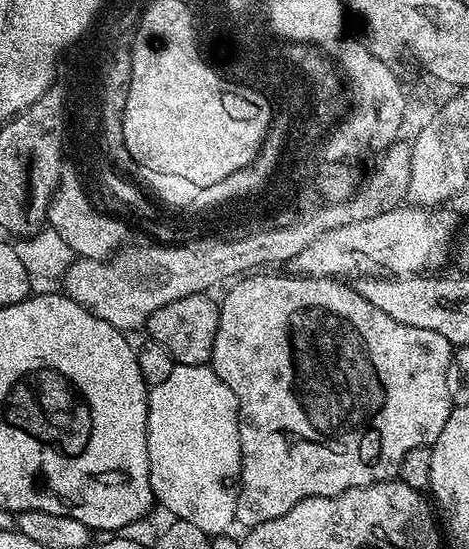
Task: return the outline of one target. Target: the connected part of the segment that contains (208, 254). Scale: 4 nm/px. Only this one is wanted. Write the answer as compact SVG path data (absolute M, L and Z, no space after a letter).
M408 140L394 141L380 154L381 166L369 178L364 178L363 184L349 200L325 203L320 216L312 221L306 220L305 225L293 226L293 229L284 229L284 232L267 233L262 229L261 236L251 233L249 238L234 241L206 239L188 243L151 243L153 245L129 243L103 261L77 257L63 274L63 292L103 319L103 323L111 323L111 327L122 331L137 329L140 325L142 328L149 316L159 311L159 307L167 307L167 303L175 303L175 299L183 299L183 295L209 293L220 281L228 282L266 267L281 267L277 265L284 261L285 264L292 263L295 255L299 255L299 251L303 251L303 247L319 235L398 208L406 200L407 183L411 179L412 150Z

